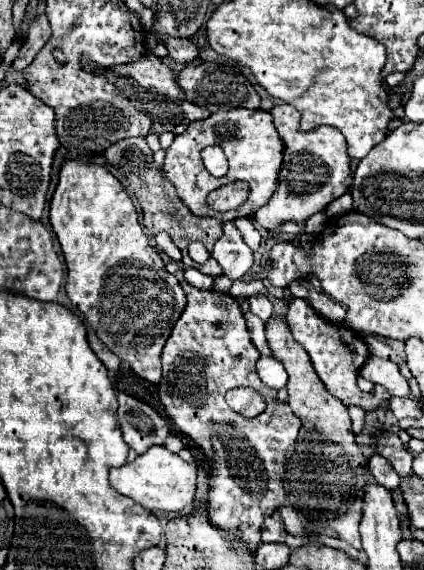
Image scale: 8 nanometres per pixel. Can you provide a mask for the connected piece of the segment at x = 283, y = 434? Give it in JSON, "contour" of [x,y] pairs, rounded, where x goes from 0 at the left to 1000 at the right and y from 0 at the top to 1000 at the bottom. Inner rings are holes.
{"contour":[[[396,460],[392,474],[420,488],[443,530],[382,614],[387,667],[373,674],[377,705],[387,709],[392,726],[410,737],[415,751],[434,758],[462,782],[472,782],[500,811],[500,835],[491,842],[495,860],[486,867],[486,877],[495,884],[495,916],[557,933],[557,940],[585,954],[590,968],[599,968],[613,954],[608,926],[618,923],[623,909],[632,909],[656,888],[675,884],[665,832],[675,814],[675,793],[703,768],[708,737],[689,726],[679,709],[660,709],[651,702],[651,684],[637,684],[613,670],[604,656],[604,632],[613,628],[613,618],[590,596],[590,582],[557,523],[528,512],[467,509],[448,502],[434,491],[434,470],[415,460]],[[557,677],[608,677],[618,698],[632,705],[632,716],[604,733],[557,730],[557,723],[547,723],[528,702],[528,691]]]}

